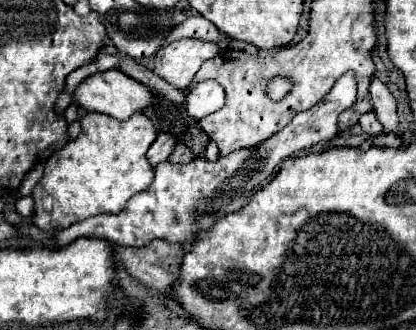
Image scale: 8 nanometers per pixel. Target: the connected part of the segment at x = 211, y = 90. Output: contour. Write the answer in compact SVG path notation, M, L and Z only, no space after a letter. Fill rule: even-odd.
M200 82L186 98L186 112L192 120L202 120L204 116L220 110L224 104L224 90L214 82Z

